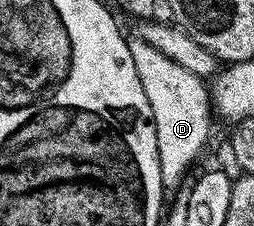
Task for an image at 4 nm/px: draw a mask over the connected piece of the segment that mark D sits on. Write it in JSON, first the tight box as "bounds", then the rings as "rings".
{"bounds":[128,38,213,190],"rings":[[[138,38],[128,39],[129,54],[133,54],[133,66],[137,66],[137,78],[141,78],[141,86],[145,90],[145,98],[149,98],[149,106],[155,123],[157,134],[157,154],[161,166],[161,182],[164,189],[175,190],[187,180],[187,171],[195,164],[195,159],[203,152],[207,139],[211,136],[211,116],[213,117],[213,104],[209,99],[207,88],[200,77],[189,74],[185,66],[177,66],[173,58],[165,58],[161,50],[153,50],[149,42]]]}

